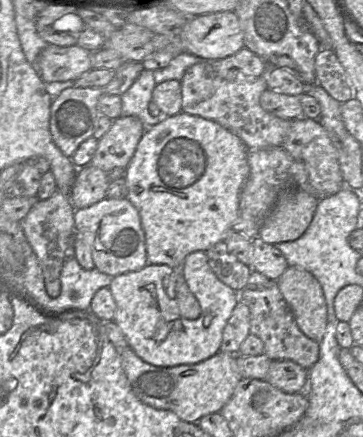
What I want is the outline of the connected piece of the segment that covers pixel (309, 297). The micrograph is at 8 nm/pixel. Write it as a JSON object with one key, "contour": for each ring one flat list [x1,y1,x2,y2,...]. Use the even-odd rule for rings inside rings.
{"contour":[[289,266,276,284,300,331,319,343,327,324,327,306,319,282,302,268]]}

